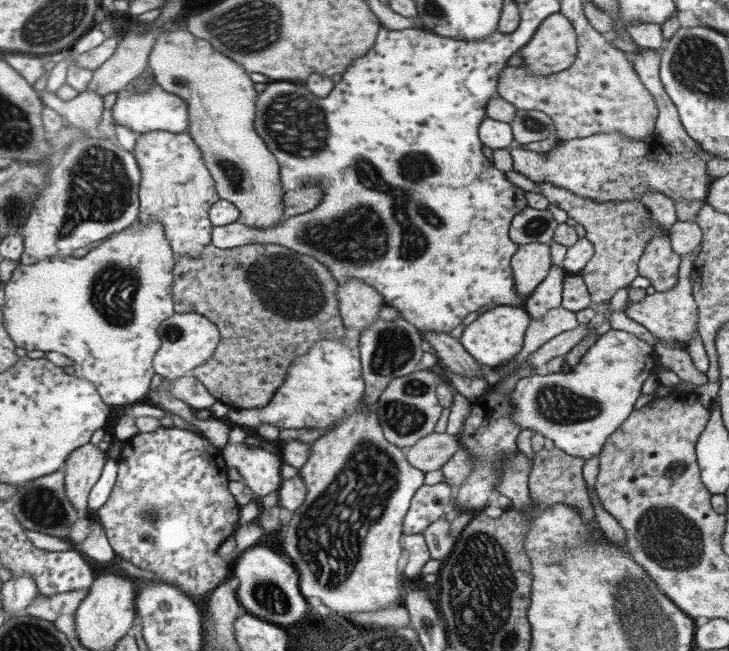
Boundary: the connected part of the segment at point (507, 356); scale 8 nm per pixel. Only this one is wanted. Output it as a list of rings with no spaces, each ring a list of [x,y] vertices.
[[[498,305],[480,314],[472,323],[469,323],[459,339],[480,363],[491,368],[499,367],[511,361],[523,350],[527,329],[532,319],[523,306]]]

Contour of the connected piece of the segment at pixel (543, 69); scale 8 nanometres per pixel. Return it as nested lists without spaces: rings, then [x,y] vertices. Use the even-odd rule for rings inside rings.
[[[562,11],[548,16],[534,39],[519,52],[524,58],[519,68],[534,75],[566,71],[578,59],[579,36],[575,29]]]

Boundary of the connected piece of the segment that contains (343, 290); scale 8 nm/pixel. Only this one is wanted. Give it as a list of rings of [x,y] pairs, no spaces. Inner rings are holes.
[[[355,277],[344,284],[339,282],[337,298],[346,326],[357,328],[360,332],[379,320],[379,314],[386,306],[385,298],[374,286]]]

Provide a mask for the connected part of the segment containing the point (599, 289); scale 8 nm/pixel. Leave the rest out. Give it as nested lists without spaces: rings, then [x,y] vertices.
[[[537,182],[537,186],[549,202],[563,209],[569,217],[586,228],[587,240],[595,246],[594,259],[590,264],[587,264],[587,267],[581,273],[593,296],[593,301],[598,304],[609,303],[609,300],[621,288],[628,290],[629,284],[638,276],[637,264],[639,258],[646,243],[650,240],[649,237],[653,235],[652,228],[648,223],[650,213],[646,210],[644,204],[634,200],[598,202],[598,200],[579,196],[550,182]]]

